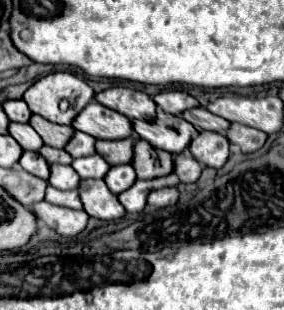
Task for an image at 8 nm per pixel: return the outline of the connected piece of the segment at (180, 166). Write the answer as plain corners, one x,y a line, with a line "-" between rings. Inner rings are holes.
177,154
173,156
175,168
173,172
179,176
181,182
195,182
201,174
201,164
191,158
191,154

